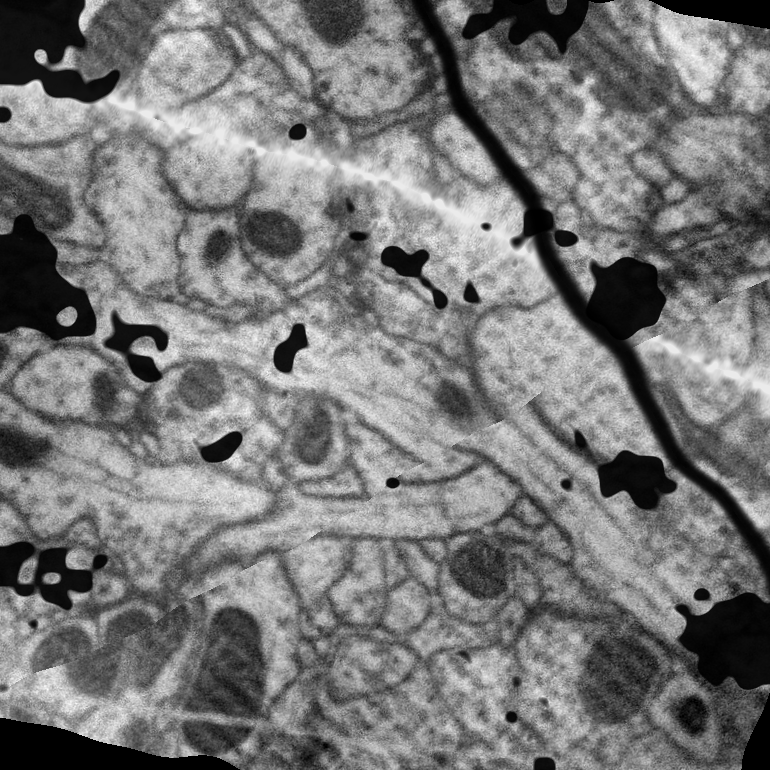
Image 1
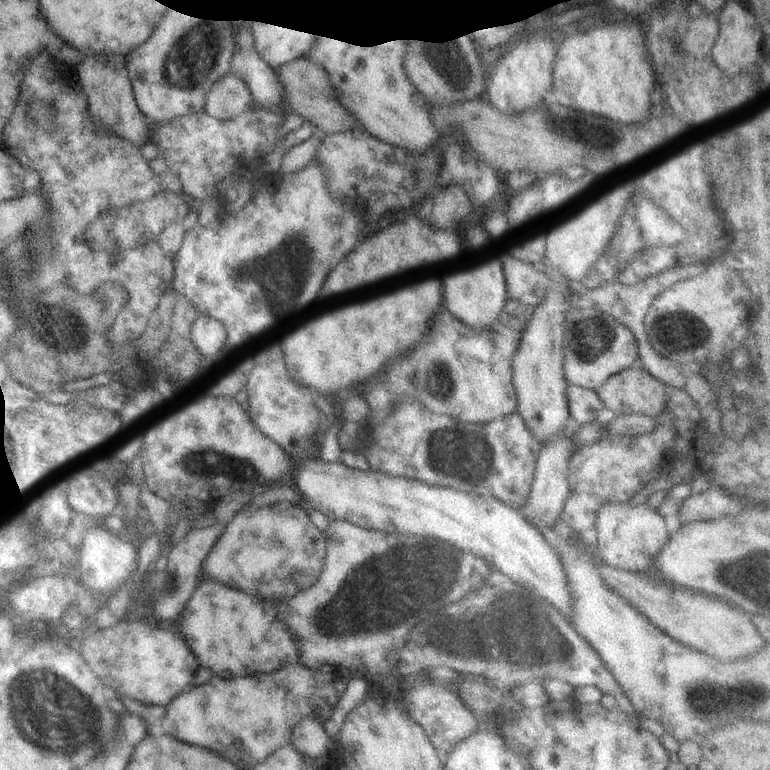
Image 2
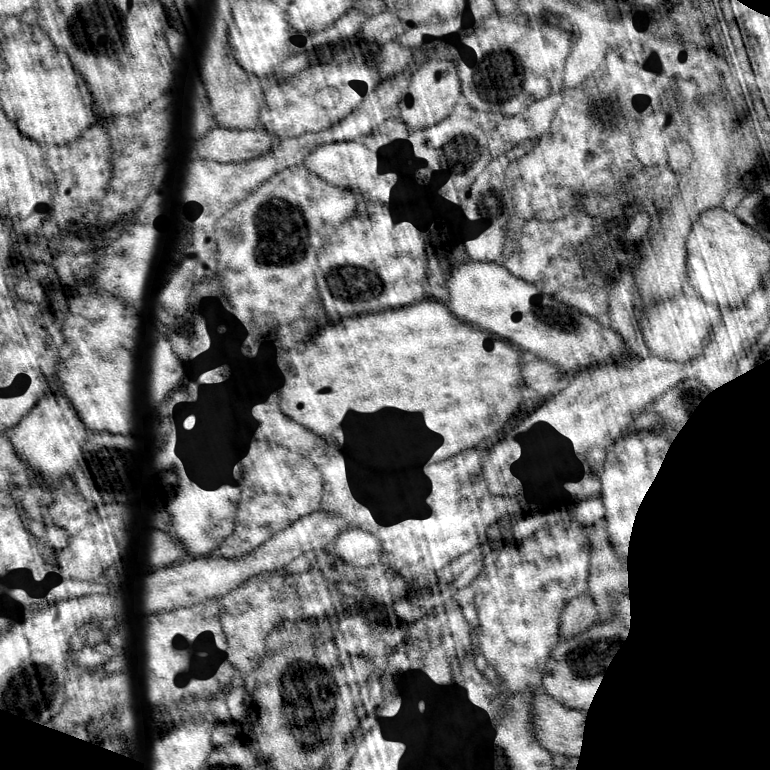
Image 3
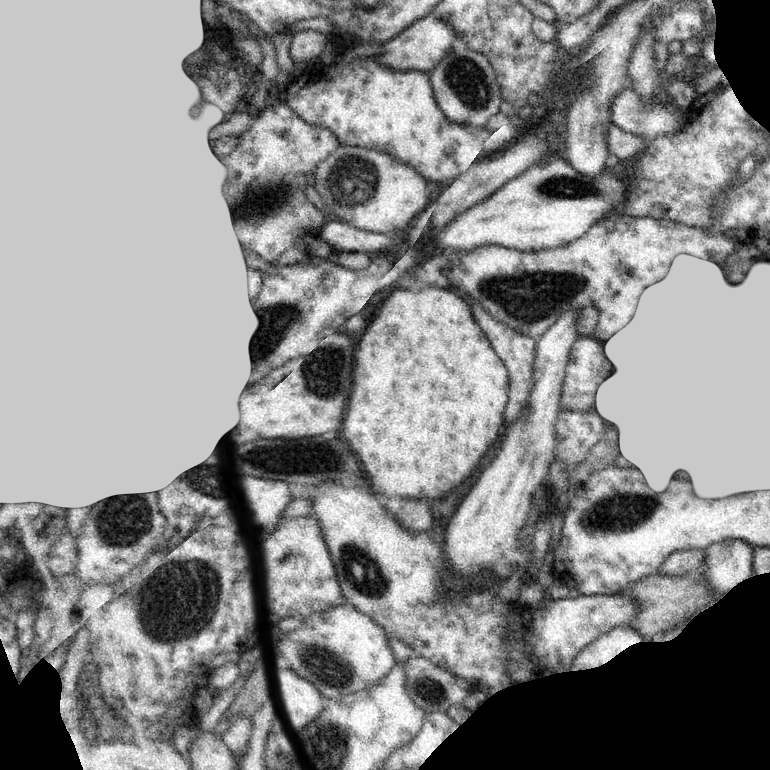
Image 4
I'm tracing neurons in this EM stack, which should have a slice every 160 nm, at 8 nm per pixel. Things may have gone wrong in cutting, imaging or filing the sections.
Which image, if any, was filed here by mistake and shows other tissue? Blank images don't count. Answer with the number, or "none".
none

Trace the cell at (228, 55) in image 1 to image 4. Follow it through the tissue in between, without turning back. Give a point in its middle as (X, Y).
(421, 45)

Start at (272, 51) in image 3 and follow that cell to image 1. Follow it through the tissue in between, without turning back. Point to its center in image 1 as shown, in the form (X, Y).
(314, 562)

